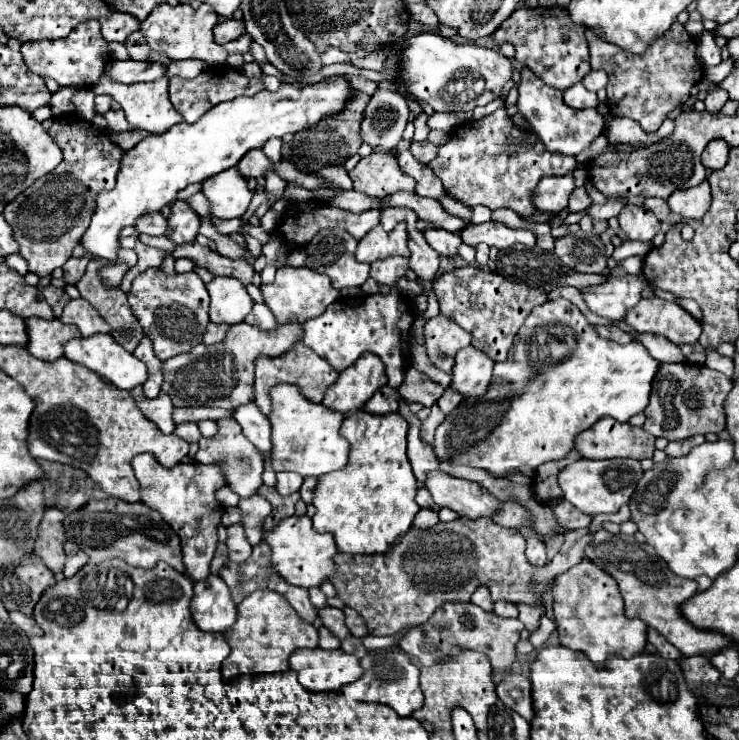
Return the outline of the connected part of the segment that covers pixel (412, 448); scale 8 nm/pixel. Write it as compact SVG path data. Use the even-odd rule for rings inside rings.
M405 399L399 401L399 413L407 419L409 423L409 449L407 449L407 455L409 455L409 461L411 461L411 467L413 467L413 473L417 477L419 483L425 481L425 473L429 469L437 469L437 459L435 459L435 453L433 449L421 441L419 437L419 427L421 427L421 421L409 411L409 405L405 403Z

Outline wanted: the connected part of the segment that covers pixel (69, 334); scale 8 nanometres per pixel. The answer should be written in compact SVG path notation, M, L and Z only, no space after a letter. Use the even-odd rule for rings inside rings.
M27 319L27 327L29 327L27 349L41 361L55 361L63 357L63 345L73 337L81 337L75 325L65 325L59 319L53 321Z

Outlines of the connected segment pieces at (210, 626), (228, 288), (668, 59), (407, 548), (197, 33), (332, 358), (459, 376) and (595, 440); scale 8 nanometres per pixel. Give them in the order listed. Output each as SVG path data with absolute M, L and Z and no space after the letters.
M209 575L193 587L191 615L195 625L205 633L223 633L237 619L237 607L229 595L229 587L219 575Z
M215 277L211 283L207 283L207 291L211 295L211 323L241 323L253 307L253 299L245 291L243 283L233 277Z
M673 23L671 29L651 43L642 55L635 55L617 45L605 41L595 31L587 29L587 41L591 49L591 67L603 69L609 75L607 83L607 107L617 117L629 117L637 121L647 133L655 133L665 121L667 113L677 109L689 99L689 91L703 77L703 67L697 61L697 41L681 23Z
M489 517L481 519L457 519L451 523L437 523L431 529L417 529L411 527L399 543L395 543L389 551L377 553L377 555L345 555L337 553L333 557L335 571L331 573L331 583L337 589L337 597L351 609L355 609L367 629L369 635L395 635L397 631L405 631L417 625L423 625L443 603L447 601L469 601L473 591L481 585L487 585L491 589L493 601L505 599L511 603L535 603L545 593L545 583L559 573L571 569L583 559L585 547L591 543L593 533L601 529L601 521L591 521L587 533L575 541L575 545L567 553L557 553L553 561L549 561L545 567L533 567L525 559L525 539L519 535L517 529L505 529L497 527Z
M161 5L141 23L141 33L153 51L163 53L169 59L201 59L208 65L223 65L228 56L223 47L213 43L213 27L219 17L209 5L191 9L189 5Z
M389 257L383 261L371 263L371 277L377 283L389 285L391 293L385 297L377 293L377 295L363 297L363 299L349 299L349 301L333 303L333 307L329 307L329 311L325 311L325 315L319 315L317 319L309 319L309 323L303 323L305 333L303 333L301 343L305 343L315 353L325 357L335 367L335 371L347 369L365 351L371 351L383 359L383 363L387 367L389 387L397 389L405 377L411 325L415 319L413 309L401 297L401 293L395 289L395 281L405 277L407 267L409 267L409 259L405 259L405 257Z
M471 345L463 347L455 359L455 367L451 373L451 387L465 399L485 395L491 383L493 365L495 363L475 347Z
M611 417L599 419L593 427L575 437L575 449L585 459L649 459L653 457L655 437L643 427L617 423Z

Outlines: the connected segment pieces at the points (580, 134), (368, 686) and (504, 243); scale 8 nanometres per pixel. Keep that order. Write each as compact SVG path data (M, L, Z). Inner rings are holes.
M529 67L521 69L521 81L519 81L517 91L519 91L517 111L529 121L531 131L541 139L547 151L557 151L563 155L577 155L583 149L587 149L595 137L603 133L603 117L599 115L595 107L591 109L567 107L563 101L563 91L557 91L545 85Z
M397 647L391 649L379 649L379 651L369 651L361 659L363 675L355 683L349 683L341 687L341 695L351 697L355 701L365 701L365 703L383 703L393 707L401 717L409 717L413 711L421 709L423 703L423 693L419 687L419 667L411 663L411 659Z
M489 221L489 223L481 223L481 225L469 225L463 231L461 239L473 247L479 243L487 243L489 247L505 249L505 247L511 247L515 243L523 243L527 247L533 247L537 241L537 235L533 231L527 231L527 229L511 229L503 223Z

